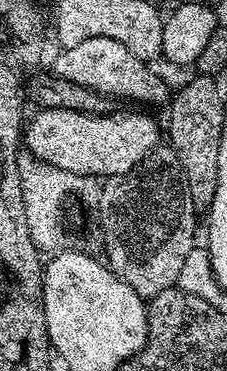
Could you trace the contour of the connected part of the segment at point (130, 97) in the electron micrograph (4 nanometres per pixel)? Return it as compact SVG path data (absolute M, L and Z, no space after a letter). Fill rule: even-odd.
M105 37L82 39L82 43L78 43L78 47L61 48L59 52L60 54L53 59L52 69L50 69L51 76L59 80L78 83L78 87L90 87L90 91L103 93L106 97L113 99L121 97L124 101L141 101L144 105L162 104L161 106L163 106L169 100L170 89L167 89L160 82L159 75L151 69L153 66L135 57L127 47L114 39L106 39Z

